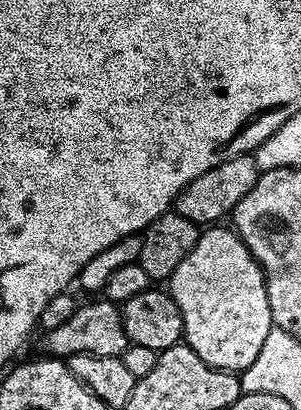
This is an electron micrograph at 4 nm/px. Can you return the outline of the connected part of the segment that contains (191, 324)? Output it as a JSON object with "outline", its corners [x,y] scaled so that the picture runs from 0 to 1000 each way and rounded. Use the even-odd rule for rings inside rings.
{"outline":[[[698,549],[661,571],[651,598],[638,607],[638,617],[625,617],[625,627],[611,627],[611,637],[598,637],[598,646],[585,646],[585,656],[565,668],[558,683],[558,707],[565,722],[585,734],[585,744],[598,754],[598,773],[605,776],[605,815],[621,846],[635,846],[651,861],[651,871],[664,871],[664,880],[678,880],[698,895],[714,895],[734,905],[771,905],[801,910],[824,900],[824,890],[837,890],[837,880],[850,880],[850,871],[864,861],[864,849],[877,844],[877,832],[890,824],[897,800],[910,795],[904,783],[904,754],[890,744],[890,715],[884,712],[884,673],[870,666],[870,649],[837,627],[837,617],[811,598],[811,588],[791,576],[787,563],[751,549]]]}

